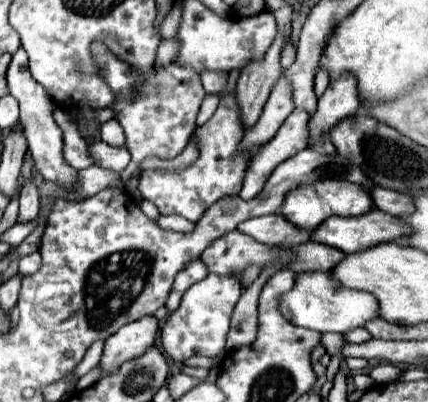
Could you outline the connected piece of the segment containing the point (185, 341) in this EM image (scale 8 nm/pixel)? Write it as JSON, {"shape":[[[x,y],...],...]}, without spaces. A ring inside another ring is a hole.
{"shape":[[[208,275],[206,279],[194,283],[184,293],[178,311],[174,311],[166,319],[160,331],[164,353],[176,363],[184,363],[194,355],[204,355],[204,357],[220,355],[226,349],[232,311],[240,295],[242,295],[242,285],[238,277],[232,277],[232,275]]]}

